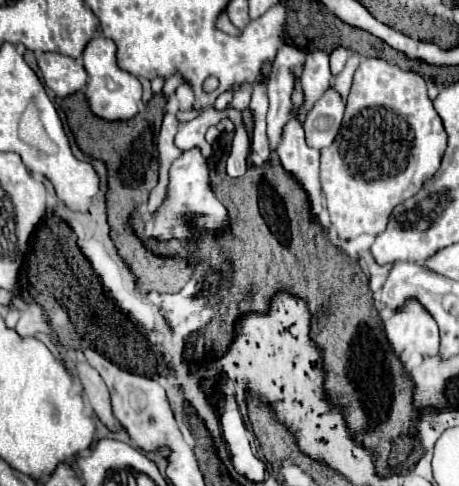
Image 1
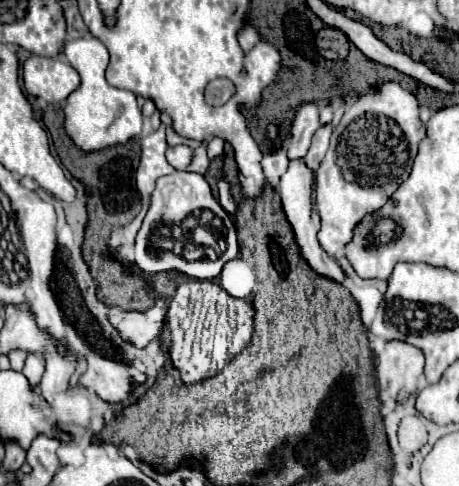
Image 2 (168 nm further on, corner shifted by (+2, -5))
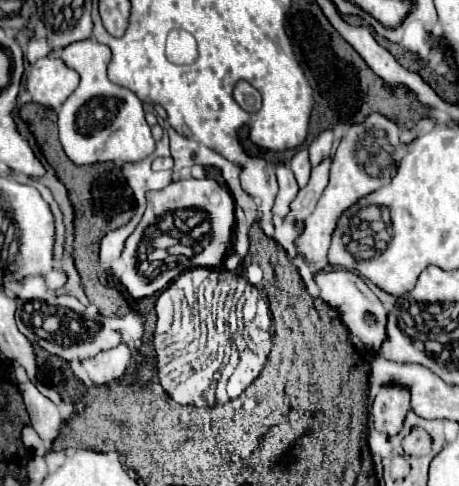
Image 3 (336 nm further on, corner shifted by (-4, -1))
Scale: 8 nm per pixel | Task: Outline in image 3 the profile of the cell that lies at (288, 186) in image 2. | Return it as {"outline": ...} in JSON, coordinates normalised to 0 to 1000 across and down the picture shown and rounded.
{"outline":[[[719,553],[719,558],[693,558],[688,562],[688,586],[697,595],[697,611],[706,623],[715,623],[741,652],[745,669],[758,677],[763,689],[771,689],[784,710],[797,722],[810,722],[815,730],[828,726],[832,706],[841,702],[841,660],[845,660],[845,640],[841,632],[824,619],[824,611],[802,595],[802,586],[767,558],[749,553]]]}

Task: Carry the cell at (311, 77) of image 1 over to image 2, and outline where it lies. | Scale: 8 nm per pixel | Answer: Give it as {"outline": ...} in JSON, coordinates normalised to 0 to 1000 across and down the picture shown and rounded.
{"outline":[[[693,208],[658,212],[641,237],[641,249],[636,249],[623,282],[619,282],[619,302],[627,311],[627,327],[667,319],[667,311],[675,302],[675,286],[693,261],[697,261]]]}

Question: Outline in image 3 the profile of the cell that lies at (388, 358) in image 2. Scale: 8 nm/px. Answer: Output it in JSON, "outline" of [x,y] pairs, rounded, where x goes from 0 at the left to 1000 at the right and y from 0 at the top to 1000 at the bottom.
{"outline":[[[815,796],[810,809],[815,809],[815,825],[806,837],[810,879],[824,891],[841,891],[845,899],[871,891],[871,883],[880,874],[880,858],[893,846],[893,809],[880,796]]]}

